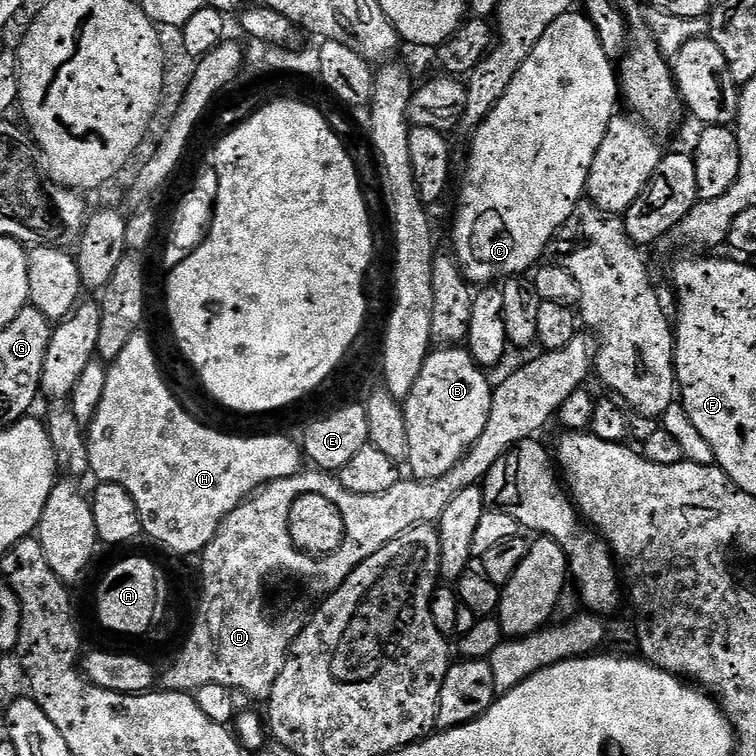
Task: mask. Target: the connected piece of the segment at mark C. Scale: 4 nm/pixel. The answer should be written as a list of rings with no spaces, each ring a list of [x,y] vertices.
[[[573,10],[555,20],[550,30],[546,30],[546,34],[538,38],[538,46],[530,50],[530,58],[522,62],[522,70],[514,74],[514,82],[510,82],[510,90],[502,94],[498,106],[494,106],[494,110],[490,110],[488,117],[471,133],[472,145],[468,148],[468,165],[464,168],[464,181],[460,184],[460,193],[456,196],[456,217],[452,220],[453,249],[451,248],[456,263],[460,265],[464,277],[469,282],[476,286],[488,286],[493,282],[503,281],[509,276],[528,274],[545,259],[548,244],[554,238],[554,234],[585,199],[590,162],[594,162],[594,154],[598,146],[602,146],[606,126],[610,126],[613,116],[617,115],[616,100],[618,104],[618,72],[613,61],[609,60],[606,50],[602,50],[600,35],[596,32],[592,21],[580,10]]]

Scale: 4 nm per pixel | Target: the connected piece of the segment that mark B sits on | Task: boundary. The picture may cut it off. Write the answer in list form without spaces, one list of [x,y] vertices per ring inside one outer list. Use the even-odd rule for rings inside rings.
[[[440,346],[429,351],[422,372],[414,382],[407,400],[403,401],[406,418],[406,442],[408,443],[407,467],[412,467],[411,475],[418,480],[437,480],[446,470],[450,470],[478,442],[486,422],[490,418],[493,385],[488,385],[485,369],[481,368],[464,346]]]

